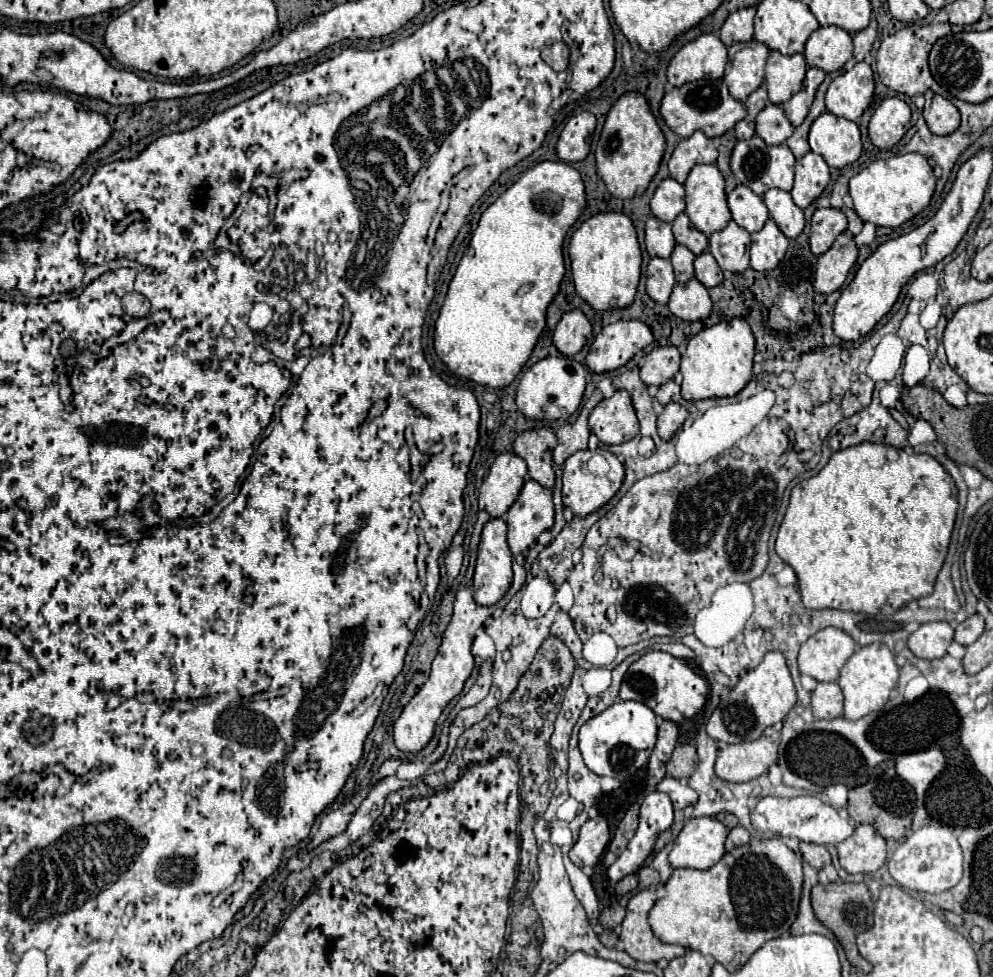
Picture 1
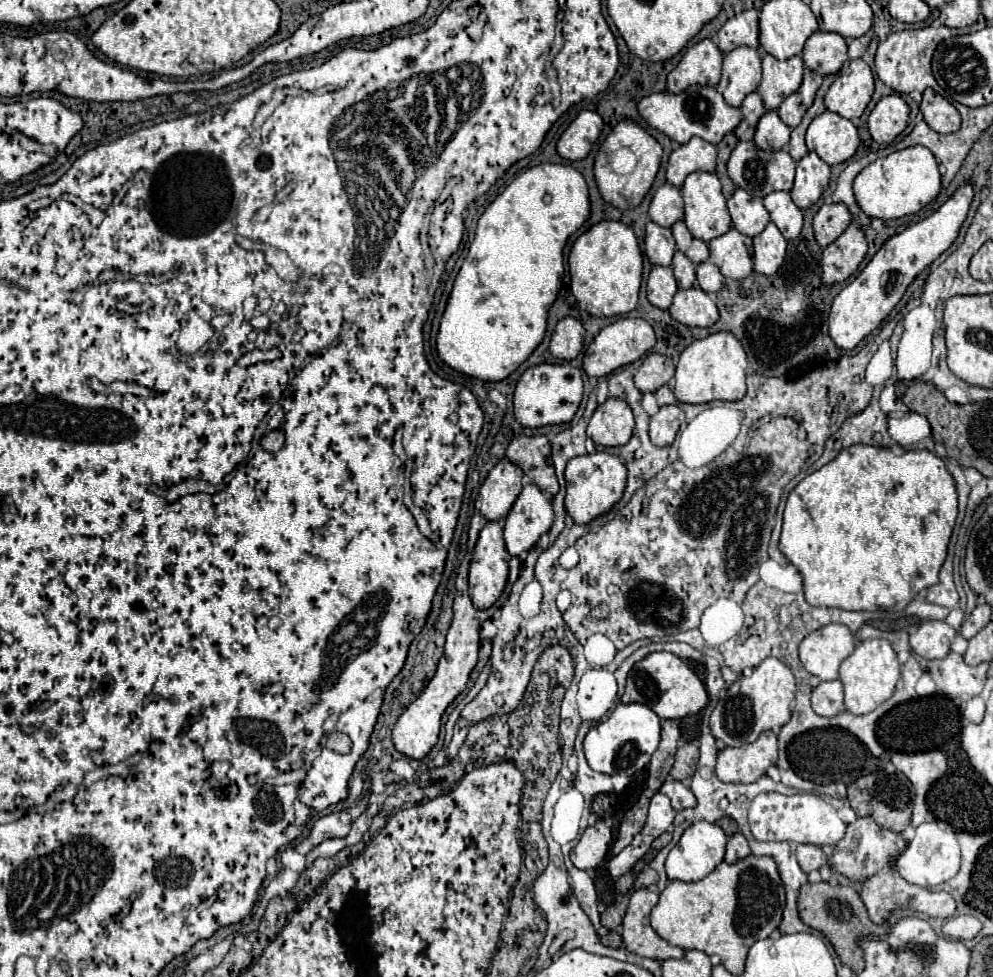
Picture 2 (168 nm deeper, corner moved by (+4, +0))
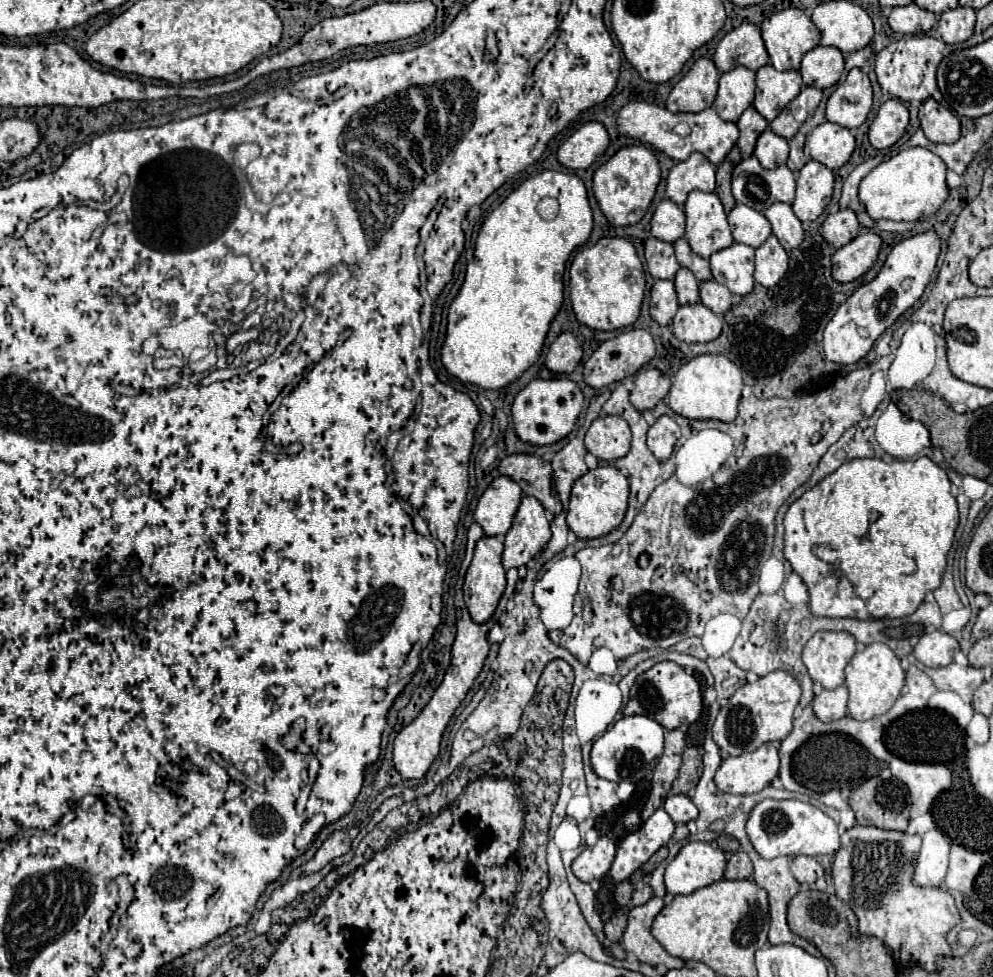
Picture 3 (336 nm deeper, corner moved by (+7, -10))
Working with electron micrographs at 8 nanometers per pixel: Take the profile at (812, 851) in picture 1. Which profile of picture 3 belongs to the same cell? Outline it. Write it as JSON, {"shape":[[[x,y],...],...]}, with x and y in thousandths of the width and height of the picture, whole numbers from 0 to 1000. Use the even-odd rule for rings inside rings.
{"shape":[[[793,876],[796,880],[795,888],[797,888],[799,897],[803,899],[803,903],[807,903],[807,905],[809,905],[809,903],[811,903],[811,905],[821,905],[821,901],[829,895],[827,884],[825,884],[821,878],[817,878],[817,876],[801,876],[799,882],[798,877],[799,876]]]}

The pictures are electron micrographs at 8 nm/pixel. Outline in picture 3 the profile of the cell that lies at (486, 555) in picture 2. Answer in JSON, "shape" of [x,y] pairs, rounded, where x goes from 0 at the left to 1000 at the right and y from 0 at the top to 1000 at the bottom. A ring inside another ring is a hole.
{"shape":[[[486,549],[478,559],[476,575],[470,583],[466,606],[468,606],[468,618],[472,622],[472,628],[476,631],[476,635],[480,639],[486,639],[496,631],[496,626],[503,618],[503,612],[509,604],[511,594],[509,594],[509,581],[505,577],[505,565],[507,565],[507,551],[505,549]]]}

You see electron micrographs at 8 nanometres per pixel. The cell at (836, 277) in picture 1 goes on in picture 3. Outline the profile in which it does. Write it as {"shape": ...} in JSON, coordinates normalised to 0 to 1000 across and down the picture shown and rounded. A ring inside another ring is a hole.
{"shape":[[[869,233],[865,242],[853,252],[845,254],[839,262],[839,287],[857,289],[869,282],[883,266],[889,246],[879,235]]]}

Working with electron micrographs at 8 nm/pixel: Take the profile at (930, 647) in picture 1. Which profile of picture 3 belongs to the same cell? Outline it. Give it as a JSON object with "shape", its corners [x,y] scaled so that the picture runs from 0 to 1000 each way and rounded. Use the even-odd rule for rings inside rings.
{"shape":[[[934,647],[925,653],[925,659],[919,663],[919,669],[925,678],[936,684],[948,684],[960,678],[960,669],[966,665],[966,657],[952,647]]]}

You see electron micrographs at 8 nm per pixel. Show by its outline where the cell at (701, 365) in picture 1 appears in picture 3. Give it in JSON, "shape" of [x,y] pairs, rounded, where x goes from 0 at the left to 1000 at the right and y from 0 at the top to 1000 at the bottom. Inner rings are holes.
{"shape":[[[706,362],[694,368],[678,387],[674,399],[674,418],[694,430],[726,430],[738,432],[742,426],[742,414],[748,399],[746,379],[726,362]]]}

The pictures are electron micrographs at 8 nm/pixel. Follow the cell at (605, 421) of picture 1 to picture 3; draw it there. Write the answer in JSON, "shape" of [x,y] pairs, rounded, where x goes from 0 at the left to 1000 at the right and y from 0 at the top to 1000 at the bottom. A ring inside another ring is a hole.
{"shape":[[[605,426],[591,440],[589,456],[603,471],[627,469],[635,456],[633,434],[625,426]]]}

